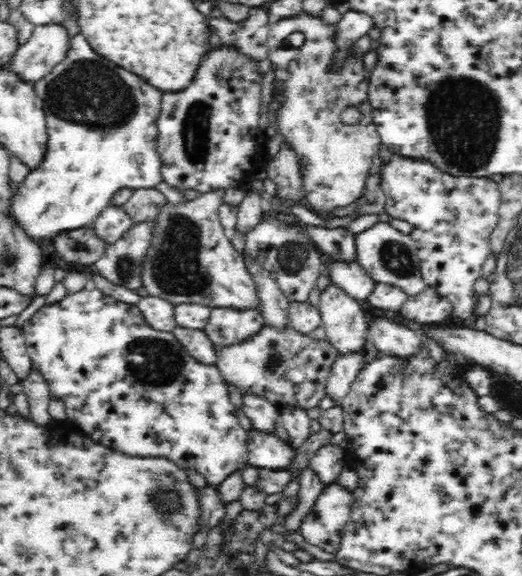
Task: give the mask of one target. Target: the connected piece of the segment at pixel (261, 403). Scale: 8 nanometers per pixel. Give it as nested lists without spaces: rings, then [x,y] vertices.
[[[245,390],[241,395],[241,409],[257,429],[275,429],[275,421],[279,414],[278,409],[265,397]]]

